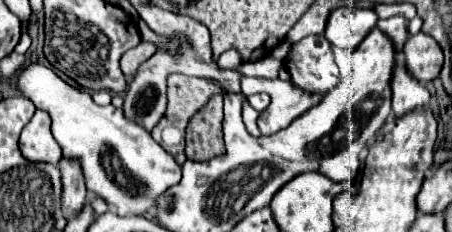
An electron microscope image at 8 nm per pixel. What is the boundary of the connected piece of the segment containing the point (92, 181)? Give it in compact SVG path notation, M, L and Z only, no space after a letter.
M42 64L26 66L16 86L37 109L46 110L52 118L52 136L62 148L62 156L78 160L86 188L116 208L120 216L142 214L154 208L156 198L170 186L178 184L182 174L174 158L152 140L152 136L134 122L124 118L120 108L98 106L88 92L66 84L54 70Z

